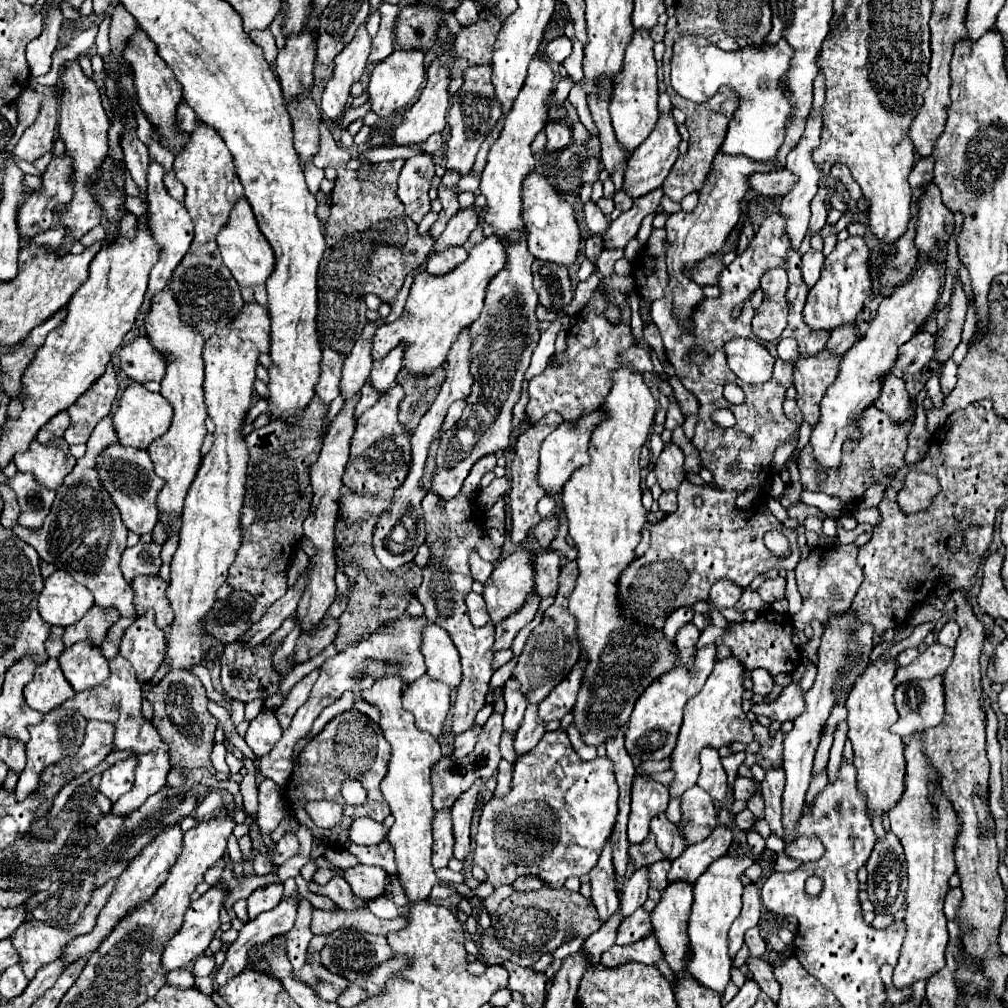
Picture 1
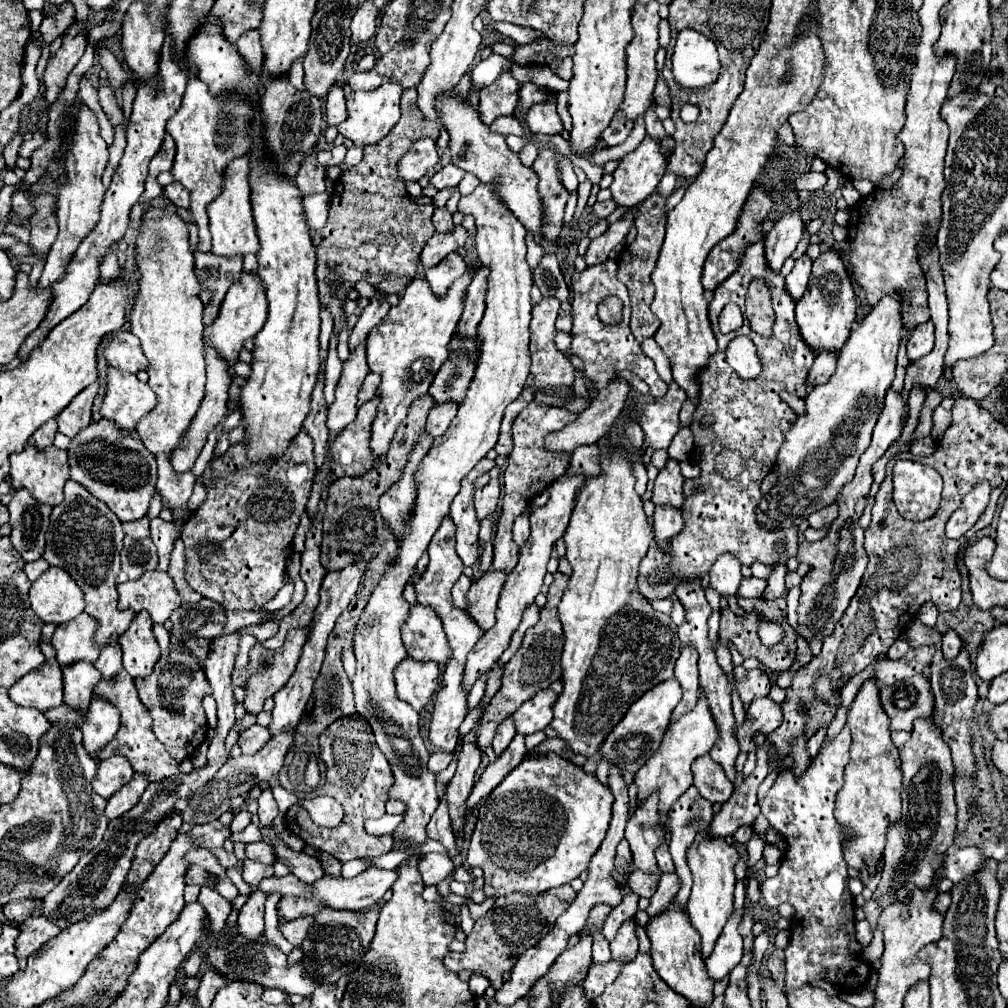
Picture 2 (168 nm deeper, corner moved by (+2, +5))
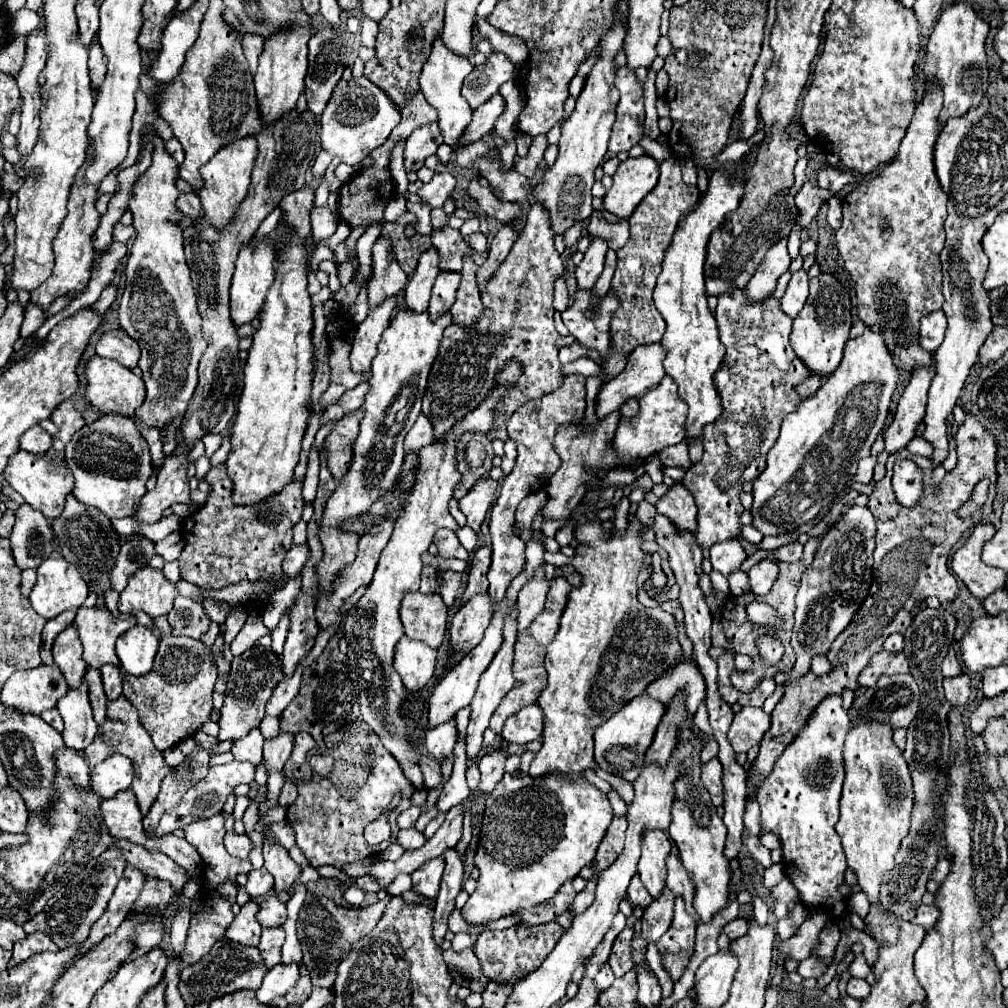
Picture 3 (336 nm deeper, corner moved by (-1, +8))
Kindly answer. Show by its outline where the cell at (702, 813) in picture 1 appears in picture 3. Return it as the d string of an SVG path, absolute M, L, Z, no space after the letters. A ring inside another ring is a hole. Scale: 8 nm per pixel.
M683 899L675 901L675 917L669 931L655 943L661 955L661 965L677 983L689 965L695 951L695 919L685 911Z

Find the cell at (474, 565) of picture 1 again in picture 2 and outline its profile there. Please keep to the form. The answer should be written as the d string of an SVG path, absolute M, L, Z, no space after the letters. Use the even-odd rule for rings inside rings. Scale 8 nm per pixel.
M482 458L462 480L462 490L454 498L450 506L450 516L456 524L456 552L462 558L464 566L476 566L480 558L480 546L478 546L478 530L480 530L480 520L474 510L474 480L488 470L496 466L494 460Z

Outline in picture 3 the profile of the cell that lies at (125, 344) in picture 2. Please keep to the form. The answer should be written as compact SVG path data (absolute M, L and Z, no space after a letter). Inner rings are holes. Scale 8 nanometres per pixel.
M115 329L115 331L101 335L101 339L97 343L97 355L115 359L123 367L133 369L133 367L137 367L141 351L139 351L137 341L133 341L123 329Z

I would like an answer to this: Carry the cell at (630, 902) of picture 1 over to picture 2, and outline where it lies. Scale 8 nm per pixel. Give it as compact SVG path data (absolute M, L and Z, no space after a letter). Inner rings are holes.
M626 892L624 898L622 898L622 902L616 908L612 908L612 912L608 914L608 918L604 922L604 928L602 928L604 930L604 936L608 940L614 940L620 924L636 914L638 900L640 900L640 896L636 896L636 892Z

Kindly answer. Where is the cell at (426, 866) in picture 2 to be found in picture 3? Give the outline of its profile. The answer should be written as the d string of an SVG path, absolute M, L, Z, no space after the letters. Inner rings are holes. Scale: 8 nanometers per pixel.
M435 857L431 861L427 861L423 867L419 867L411 879L413 879L413 891L425 899L435 899L439 893L439 883L441 883L441 875L445 869L445 861L443 857Z

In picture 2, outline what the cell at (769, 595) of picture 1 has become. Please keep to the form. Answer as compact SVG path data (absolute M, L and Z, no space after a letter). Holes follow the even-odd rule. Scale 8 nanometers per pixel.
M744 578L740 588L738 588L738 596L744 596L744 598L762 598L764 594L764 588L766 588L766 580L760 580L760 578Z

